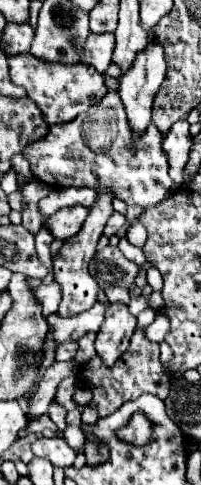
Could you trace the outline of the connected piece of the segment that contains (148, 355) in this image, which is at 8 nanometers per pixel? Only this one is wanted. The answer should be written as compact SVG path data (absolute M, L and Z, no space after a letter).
M143 328L135 330L127 352L115 362L115 366L107 368L107 366L103 366L99 362L99 358L93 358L89 364L81 366L81 376L83 376L81 384L93 390L91 404L97 406L99 416L107 416L107 414L115 412L123 402L135 400L145 392L155 394L161 400L165 400L167 394L169 394L169 386L171 386L171 380L169 380L169 376L165 374L165 370L163 370L163 366L159 362L159 344L149 342L145 338Z

